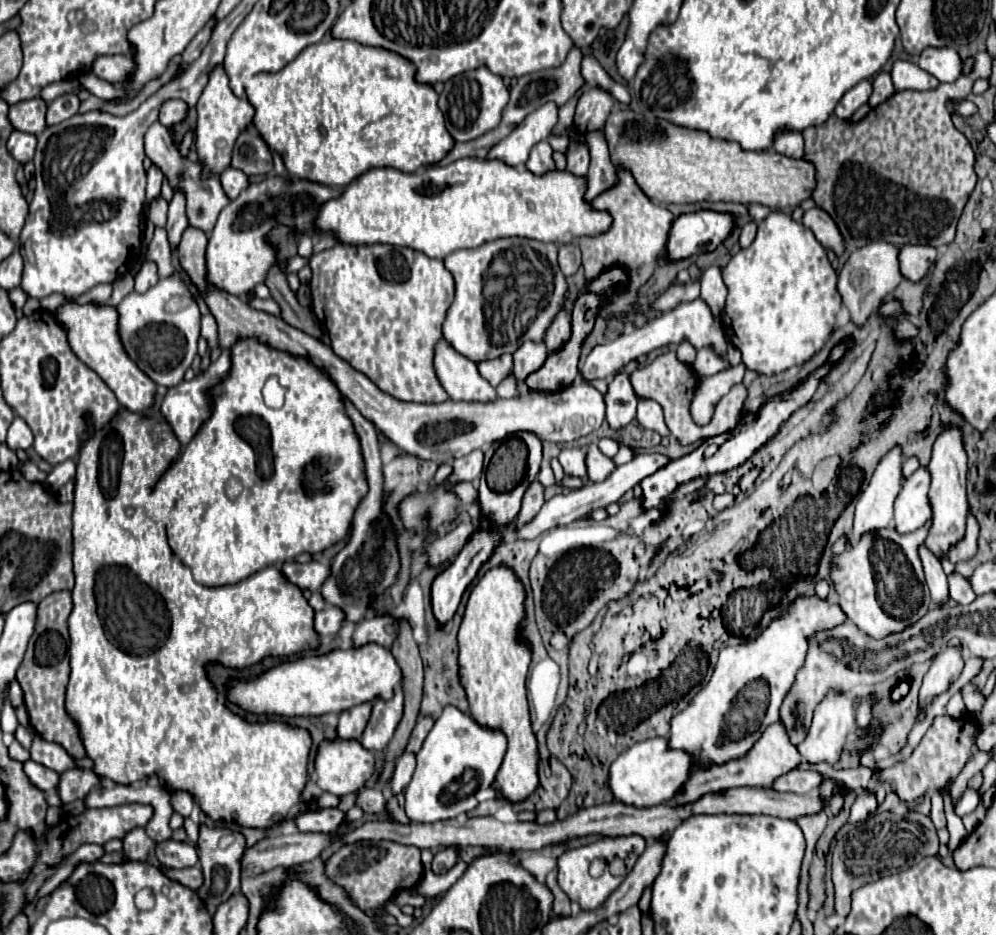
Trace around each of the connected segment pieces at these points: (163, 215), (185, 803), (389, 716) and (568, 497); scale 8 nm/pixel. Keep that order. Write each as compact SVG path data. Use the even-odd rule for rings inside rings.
M155 198L151 204L149 204L149 210L151 210L151 220L157 228L163 228L165 226L165 220L167 220L167 202L163 198Z
M173 792L171 804L173 804L175 812L179 812L181 816L187 818L191 814L191 808L193 808L193 798L187 792Z
M397 688L391 700L375 700L371 720L363 732L361 744L367 750L385 750L393 738L393 732L403 716L403 690Z
M639 454L639 456L635 456L631 462L627 462L627 464L623 464L623 466L617 466L603 482L589 482L589 484L585 484L585 486L579 488L579 490L569 490L569 492L563 492L563 494L559 494L559 496L547 500L547 502L543 504L541 512L533 518L533 522L529 522L529 524L525 524L521 530L517 530L515 536L521 538L521 540L531 540L531 538L537 538L539 534L543 534L545 530L551 530L551 528L555 528L555 526L571 524L571 522L575 522L575 520L587 516L589 512L593 512L593 510L597 510L597 508L605 508L607 504L617 502L627 490L631 490L633 486L637 486L645 476L649 476L649 474L653 474L655 470L663 468L667 462L669 462L669 460L667 460L665 456L661 456L661 454Z

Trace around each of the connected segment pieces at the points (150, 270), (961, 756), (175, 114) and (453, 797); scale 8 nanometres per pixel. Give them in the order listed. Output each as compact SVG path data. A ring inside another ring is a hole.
M145 262L141 266L141 270L137 272L135 276L135 292L147 292L151 286L155 286L159 282L159 276L157 276L157 266L153 262Z
M967 712L961 718L951 718L951 716L937 716L919 746L913 750L913 754L905 762L897 762L891 768L879 770L875 776L877 784L893 784L895 794L903 802L915 802L917 798L927 796L929 790L943 790L947 788L963 770L967 760L973 754L975 738L979 734L979 724L971 712Z
M167 100L163 102L161 106L161 112L159 112L159 122L163 126L177 126L181 124L185 118L187 118L187 112L189 112L189 106L181 100Z
M445 706L423 748L417 752L417 768L405 788L407 816L413 822L437 822L473 810L479 804L475 792L493 782L505 750L507 738L503 732L483 728L469 714L459 712L455 706Z

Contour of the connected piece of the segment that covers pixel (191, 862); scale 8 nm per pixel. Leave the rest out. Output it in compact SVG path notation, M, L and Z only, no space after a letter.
M169 838L157 844L157 860L169 868L189 868L197 864L197 848L189 842L177 842Z

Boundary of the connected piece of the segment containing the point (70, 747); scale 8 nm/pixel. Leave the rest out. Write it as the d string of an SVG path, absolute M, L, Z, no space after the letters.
M63 590L57 594L49 594L37 604L37 622L35 632L31 636L25 660L17 670L17 682L25 694L25 706L29 712L29 722L43 740L57 742L71 756L85 758L85 748L79 740L79 732L75 722L65 712L65 688L69 682L69 632L67 618L71 614L71 592Z

